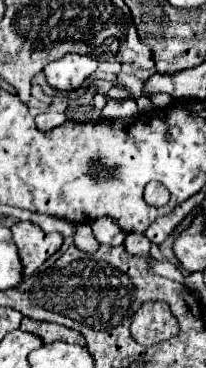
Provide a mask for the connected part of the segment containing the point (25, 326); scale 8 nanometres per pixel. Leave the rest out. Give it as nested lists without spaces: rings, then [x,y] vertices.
[[[22,318],[20,330],[32,332],[32,334],[40,336],[42,342],[56,342],[56,340],[62,340],[62,342],[68,342],[68,344],[82,344],[82,346],[86,344],[86,340],[82,338],[82,334],[78,334],[76,330],[70,330],[70,328],[60,326],[60,324],[38,322],[38,320],[32,320],[32,318]]]

